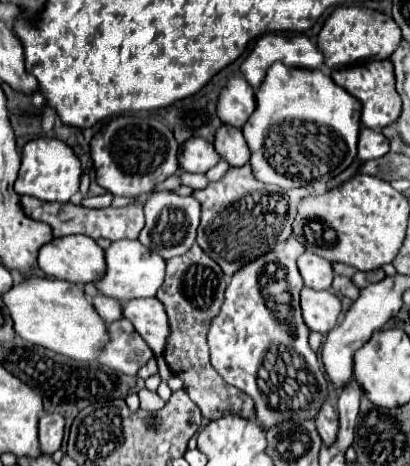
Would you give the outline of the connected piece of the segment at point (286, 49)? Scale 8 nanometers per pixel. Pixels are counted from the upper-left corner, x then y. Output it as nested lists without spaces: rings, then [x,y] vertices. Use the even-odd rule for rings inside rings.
[[[264,34],[256,40],[254,50],[242,62],[240,70],[250,86],[256,90],[268,68],[276,62],[284,62],[290,68],[322,68],[324,56],[320,48],[304,34]]]

